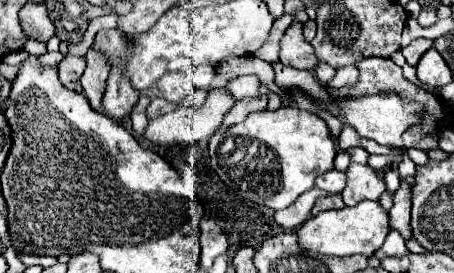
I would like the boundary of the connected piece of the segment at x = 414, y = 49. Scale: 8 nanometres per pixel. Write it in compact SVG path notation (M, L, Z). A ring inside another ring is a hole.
M417 38L417 40L413 40L409 46L401 48L401 54L405 56L407 64L415 66L415 64L419 62L419 58L423 56L423 52L425 52L425 50L429 50L431 46L433 46L433 44L431 44L431 40L425 40L425 38Z

